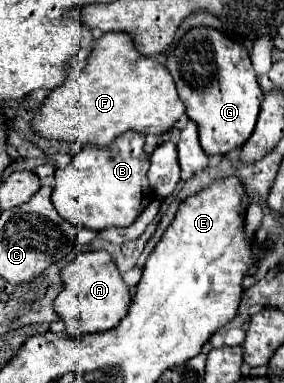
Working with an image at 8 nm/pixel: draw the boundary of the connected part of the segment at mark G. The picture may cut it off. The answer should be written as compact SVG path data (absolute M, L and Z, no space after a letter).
M193 28L169 56L167 68L177 80L179 98L187 108L187 116L199 126L201 148L207 156L225 156L249 140L259 116L263 92L243 46L213 28Z

